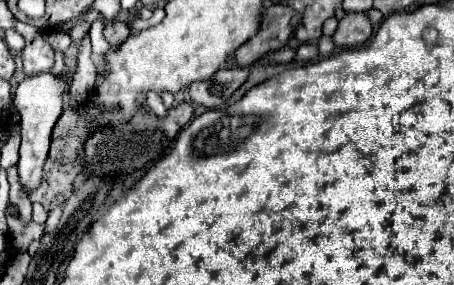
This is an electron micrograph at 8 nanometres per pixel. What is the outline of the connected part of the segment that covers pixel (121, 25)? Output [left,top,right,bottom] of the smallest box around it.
[104,20,130,46]

